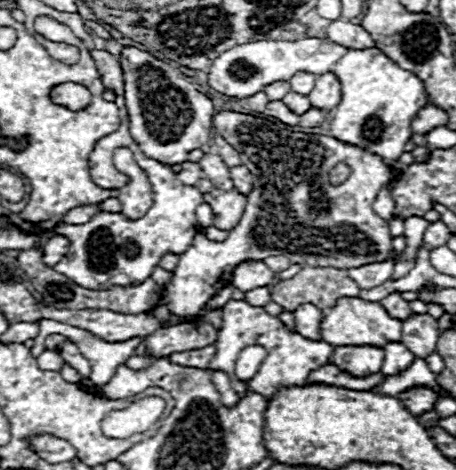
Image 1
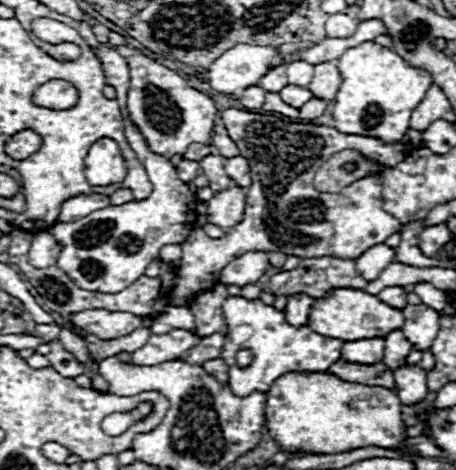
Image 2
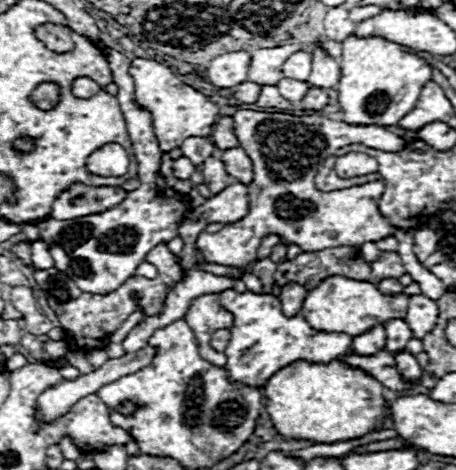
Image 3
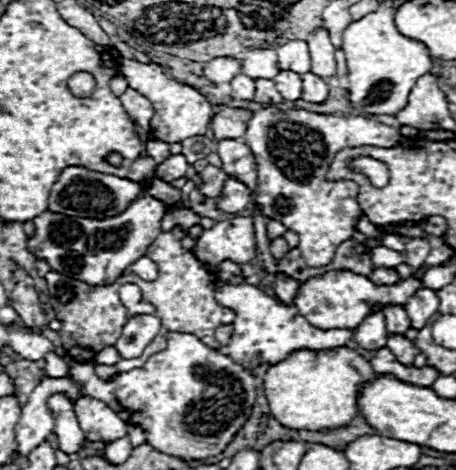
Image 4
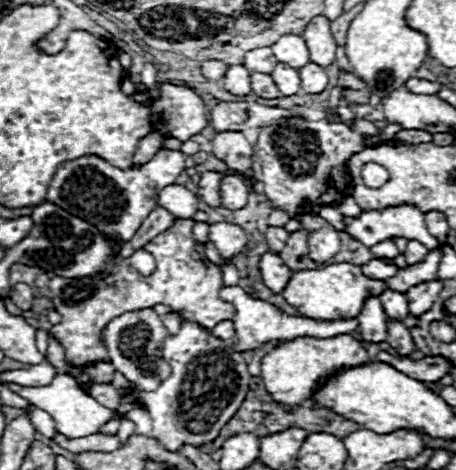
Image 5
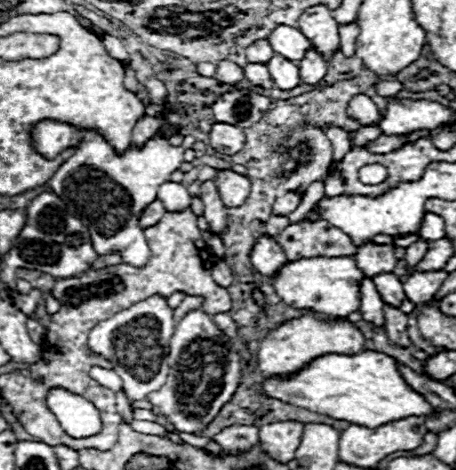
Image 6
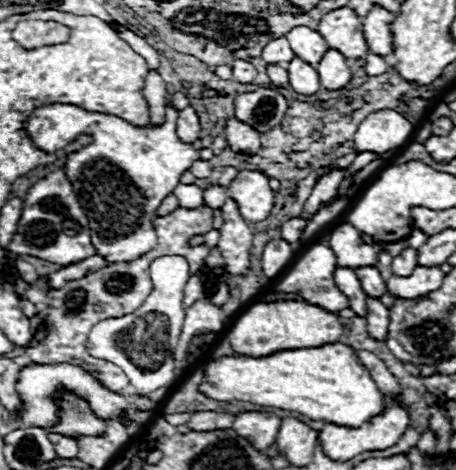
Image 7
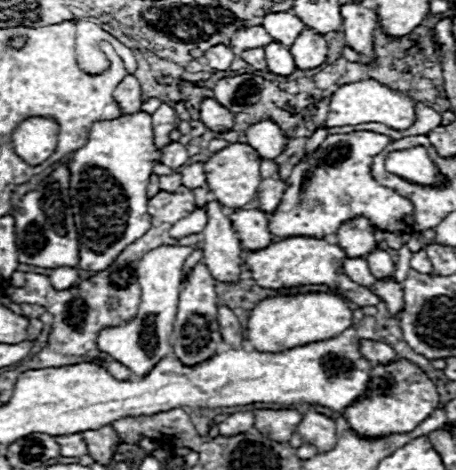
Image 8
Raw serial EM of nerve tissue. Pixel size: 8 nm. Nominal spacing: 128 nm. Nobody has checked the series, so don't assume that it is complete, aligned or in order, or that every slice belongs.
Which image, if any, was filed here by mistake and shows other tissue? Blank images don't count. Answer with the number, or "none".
none

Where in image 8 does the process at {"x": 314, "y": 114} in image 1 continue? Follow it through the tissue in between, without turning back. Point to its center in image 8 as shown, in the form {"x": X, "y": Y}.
{"x": 309, "y": 51}

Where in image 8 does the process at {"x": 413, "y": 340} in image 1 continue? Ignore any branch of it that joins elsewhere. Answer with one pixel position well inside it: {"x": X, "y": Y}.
{"x": 443, "y": 259}

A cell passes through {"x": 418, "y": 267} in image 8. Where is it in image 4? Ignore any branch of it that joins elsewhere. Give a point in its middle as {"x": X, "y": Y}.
{"x": 417, "y": 250}

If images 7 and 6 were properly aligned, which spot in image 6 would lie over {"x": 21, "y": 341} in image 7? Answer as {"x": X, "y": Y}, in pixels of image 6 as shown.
{"x": 22, "y": 352}

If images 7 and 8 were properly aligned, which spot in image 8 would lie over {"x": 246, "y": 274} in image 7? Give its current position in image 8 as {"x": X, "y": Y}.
{"x": 233, "y": 262}

